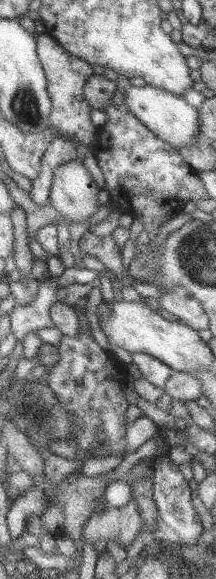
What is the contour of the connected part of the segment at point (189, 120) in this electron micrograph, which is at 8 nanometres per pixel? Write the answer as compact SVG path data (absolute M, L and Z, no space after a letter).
M150 85L126 87L122 92L124 108L160 141L167 142L171 147L188 147L195 138L198 114L181 96L157 89Z

